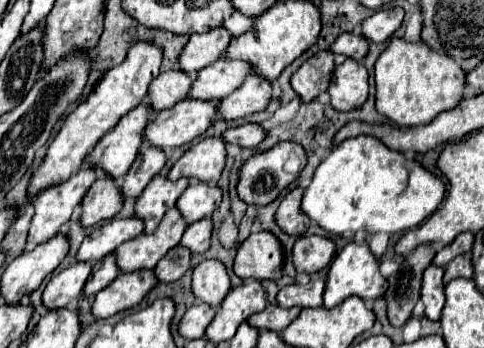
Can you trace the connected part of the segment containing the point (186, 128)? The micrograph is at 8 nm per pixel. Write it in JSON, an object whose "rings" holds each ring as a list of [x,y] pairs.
{"rings":[[[183,99],[175,107],[153,115],[145,139],[161,149],[179,147],[201,137],[217,119],[219,101]]]}

